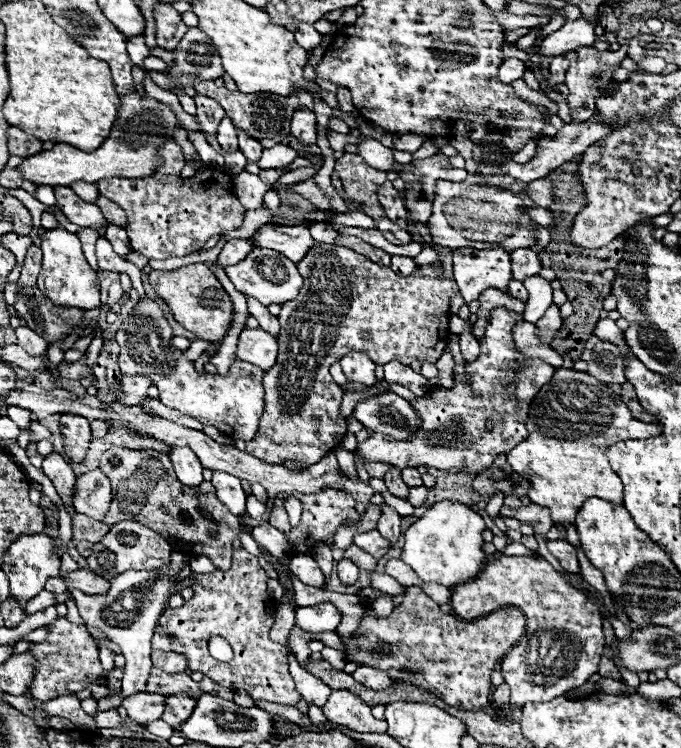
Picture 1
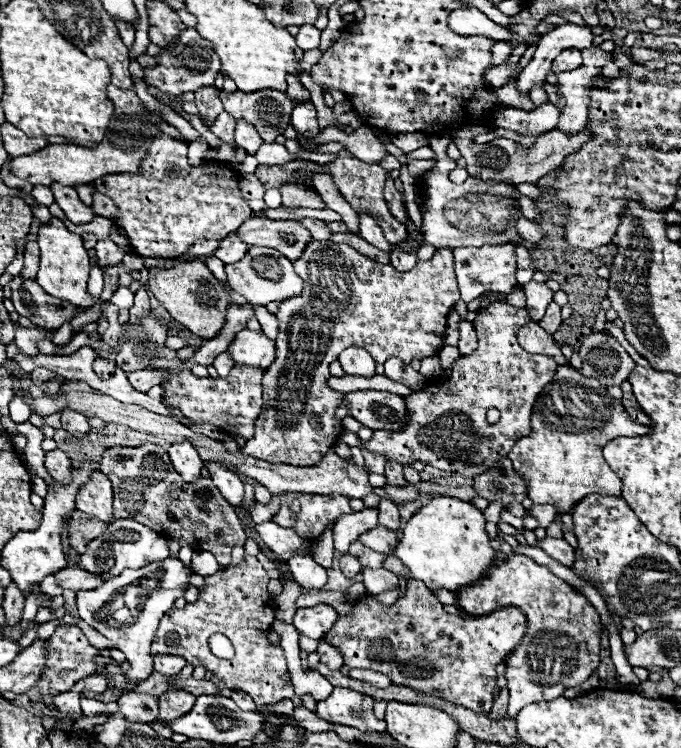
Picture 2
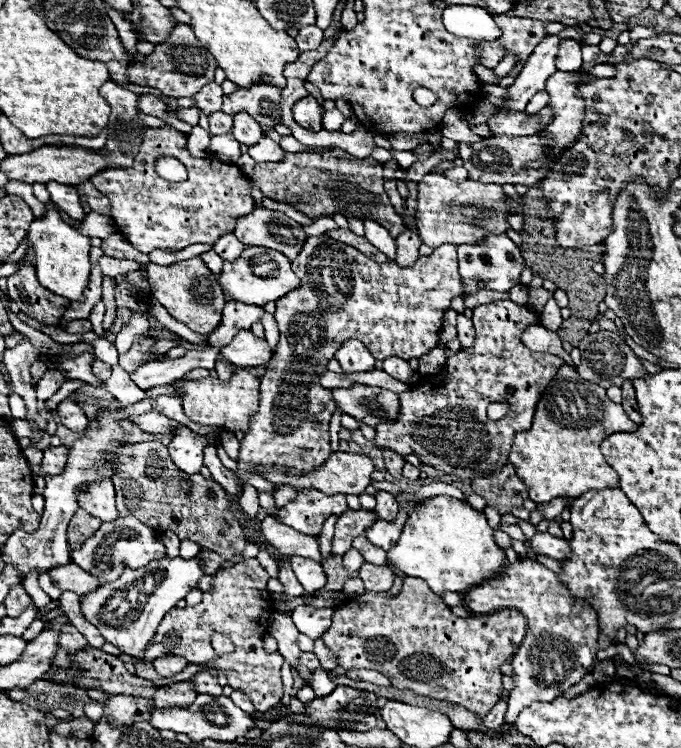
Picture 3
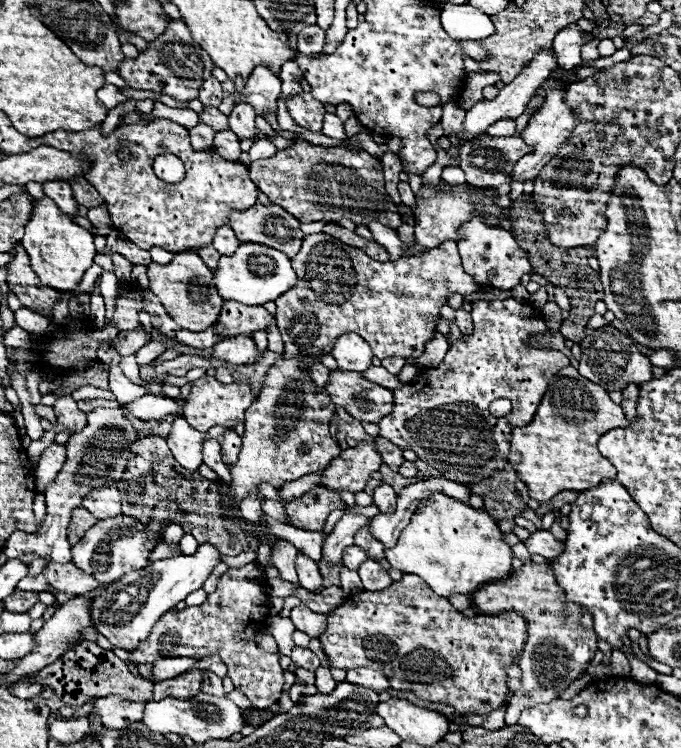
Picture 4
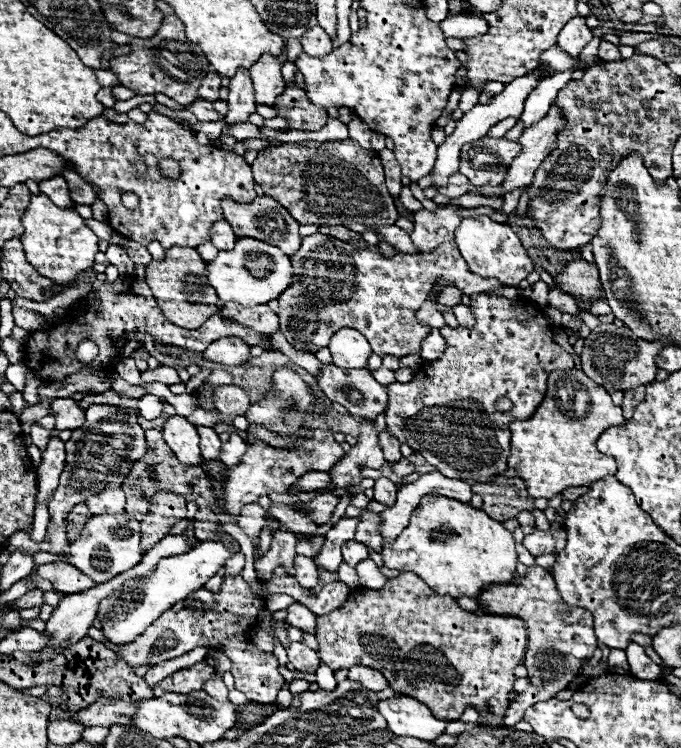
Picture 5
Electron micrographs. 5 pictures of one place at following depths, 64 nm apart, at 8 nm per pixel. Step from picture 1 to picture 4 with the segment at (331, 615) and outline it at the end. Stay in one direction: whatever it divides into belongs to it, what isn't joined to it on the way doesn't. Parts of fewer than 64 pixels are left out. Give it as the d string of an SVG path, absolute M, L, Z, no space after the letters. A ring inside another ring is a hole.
M304 604L296 606L296 608L290 612L290 618L292 618L294 626L296 626L300 632L308 634L310 638L318 638L318 636L324 632L326 624L328 624L328 614L312 612L312 610L306 608Z

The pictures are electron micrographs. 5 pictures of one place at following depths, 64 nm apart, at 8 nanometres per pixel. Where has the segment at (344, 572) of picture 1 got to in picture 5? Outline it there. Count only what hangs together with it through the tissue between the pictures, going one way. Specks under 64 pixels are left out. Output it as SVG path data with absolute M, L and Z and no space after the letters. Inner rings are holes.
M352 540L352 542L344 544L342 554L344 554L344 562L346 562L348 566L356 568L356 564L358 564L358 562L362 562L362 560L366 560L366 558L368 558L368 548L364 548L364 544L360 544L360 542Z

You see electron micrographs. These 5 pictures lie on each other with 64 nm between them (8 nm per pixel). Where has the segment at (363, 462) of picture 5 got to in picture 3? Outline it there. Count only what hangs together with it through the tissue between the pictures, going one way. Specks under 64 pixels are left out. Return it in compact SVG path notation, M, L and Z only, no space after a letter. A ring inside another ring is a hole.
M332 452L332 456L318 468L314 468L308 474L302 476L294 476L292 472L282 472L282 470L260 470L262 478L268 480L274 490L278 490L280 486L290 486L296 490L320 490L328 496L332 494L354 494L360 496L366 492L366 488L370 486L370 474L374 472L372 460L366 454L352 454L352 452Z

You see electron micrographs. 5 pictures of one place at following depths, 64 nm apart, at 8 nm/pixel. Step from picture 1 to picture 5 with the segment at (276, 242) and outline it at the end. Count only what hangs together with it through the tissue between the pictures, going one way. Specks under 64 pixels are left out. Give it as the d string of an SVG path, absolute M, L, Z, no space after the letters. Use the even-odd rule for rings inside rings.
M258 196L252 204L234 204L234 200L222 200L222 210L226 222L234 228L238 238L256 238L266 244L278 246L284 250L284 254L292 256L300 248L300 234L298 234L298 222L288 214L286 208L282 208L276 200L270 196Z

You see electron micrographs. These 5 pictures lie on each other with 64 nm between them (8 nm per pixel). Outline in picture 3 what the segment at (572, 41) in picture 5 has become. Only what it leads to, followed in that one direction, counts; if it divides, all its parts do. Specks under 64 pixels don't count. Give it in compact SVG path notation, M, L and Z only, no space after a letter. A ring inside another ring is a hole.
M566 40L560 44L560 52L556 58L556 70L578 70L582 66L580 44Z

